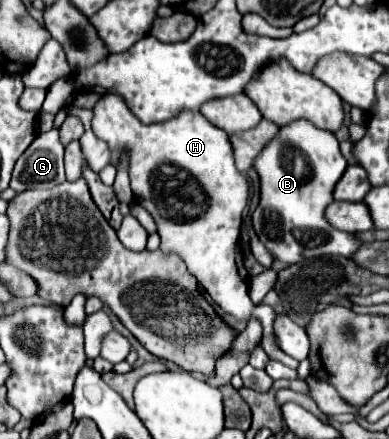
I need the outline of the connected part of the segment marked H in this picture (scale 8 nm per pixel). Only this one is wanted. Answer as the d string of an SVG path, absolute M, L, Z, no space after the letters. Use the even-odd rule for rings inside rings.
M106 94L102 96L96 106L92 108L94 118L92 118L92 132L104 140L110 146L110 164L118 166L122 152L128 152L128 176L130 176L130 188L134 192L136 202L146 208L152 218L158 224L158 234L162 238L162 252L164 254L178 254L192 276L200 282L200 286L210 294L214 304L236 318L258 318L264 326L262 332L262 348L272 360L282 362L284 366L298 368L298 360L286 356L278 344L274 342L274 314L276 310L266 304L252 304L248 296L248 274L242 264L242 258L238 256L238 240L240 240L240 224L242 224L242 212L248 202L248 182L246 178L236 170L234 166L234 156L232 156L232 146L228 140L228 134L222 132L220 128L212 126L200 112L192 110L182 110L182 114L176 114L174 118L168 120L168 128L164 124L142 124L126 106L126 102L120 96ZM196 218L202 218L202 224L192 224Z

